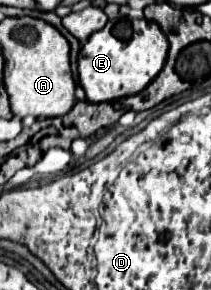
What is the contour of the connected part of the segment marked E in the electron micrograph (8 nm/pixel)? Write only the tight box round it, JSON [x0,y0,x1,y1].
[79,16,169,102]

